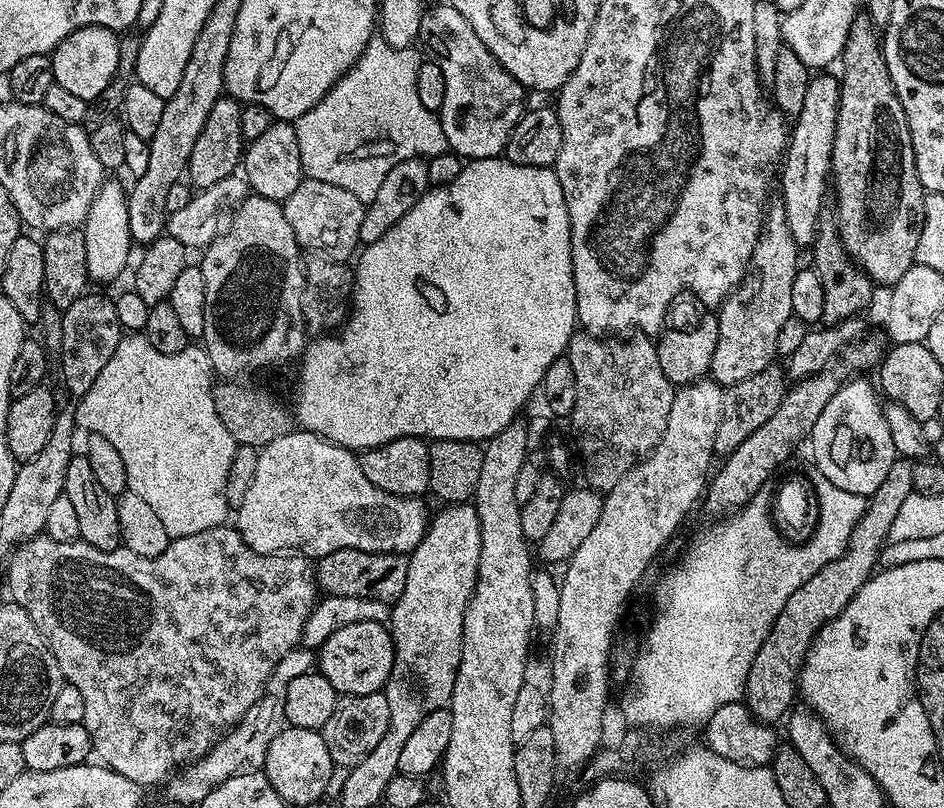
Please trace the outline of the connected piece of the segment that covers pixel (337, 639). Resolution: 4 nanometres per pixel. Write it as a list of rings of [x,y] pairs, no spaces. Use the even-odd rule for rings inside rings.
[[[350,622],[342,630],[334,630],[318,650],[318,670],[334,686],[338,694],[361,696],[381,691],[394,666],[391,631],[378,622]]]

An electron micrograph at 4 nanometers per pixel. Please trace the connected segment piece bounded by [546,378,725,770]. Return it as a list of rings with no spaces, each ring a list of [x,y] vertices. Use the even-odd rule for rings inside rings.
[[[711,378],[696,380],[692,384],[686,384],[675,389],[676,397],[670,406],[670,418],[666,418],[666,430],[664,436],[654,446],[654,450],[649,456],[644,457],[639,464],[635,464],[627,474],[604,496],[604,505],[602,506],[602,515],[598,517],[598,522],[594,530],[574,550],[574,554],[563,565],[564,577],[559,577],[560,597],[558,598],[558,622],[555,628],[551,629],[552,636],[552,685],[547,685],[546,695],[548,698],[548,718],[546,726],[550,734],[554,734],[554,754],[556,755],[557,769],[576,768],[583,769],[584,765],[591,760],[595,752],[600,751],[602,741],[600,735],[604,732],[604,703],[608,700],[608,650],[612,646],[612,631],[616,628],[616,623],[620,620],[620,615],[624,612],[624,603],[628,600],[628,595],[636,588],[636,583],[644,576],[644,571],[652,564],[652,559],[660,552],[660,547],[675,534],[680,528],[680,523],[684,520],[684,515],[691,510],[695,504],[703,497],[706,491],[706,485],[710,479],[710,469],[713,467],[714,453],[714,430],[718,430],[718,422],[722,422],[722,406],[724,405],[725,389],[717,384]]]

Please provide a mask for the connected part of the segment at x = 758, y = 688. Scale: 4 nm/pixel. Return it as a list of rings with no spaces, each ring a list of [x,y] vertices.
[[[898,458],[890,466],[882,486],[867,497],[864,513],[856,520],[852,533],[848,536],[848,545],[844,553],[837,555],[810,582],[802,582],[790,598],[786,598],[786,606],[782,606],[782,614],[774,618],[774,626],[770,626],[770,634],[758,646],[754,654],[754,662],[750,662],[748,677],[744,683],[743,703],[757,720],[775,725],[776,720],[783,721],[793,707],[792,698],[798,694],[800,667],[812,645],[816,635],[824,625],[835,616],[858,594],[860,587],[877,571],[877,560],[884,545],[889,542],[890,526],[894,526],[894,517],[898,514],[902,502],[910,498],[914,486],[914,464],[911,459]]]

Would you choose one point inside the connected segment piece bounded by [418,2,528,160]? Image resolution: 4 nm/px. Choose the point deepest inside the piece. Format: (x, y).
(482, 104)

